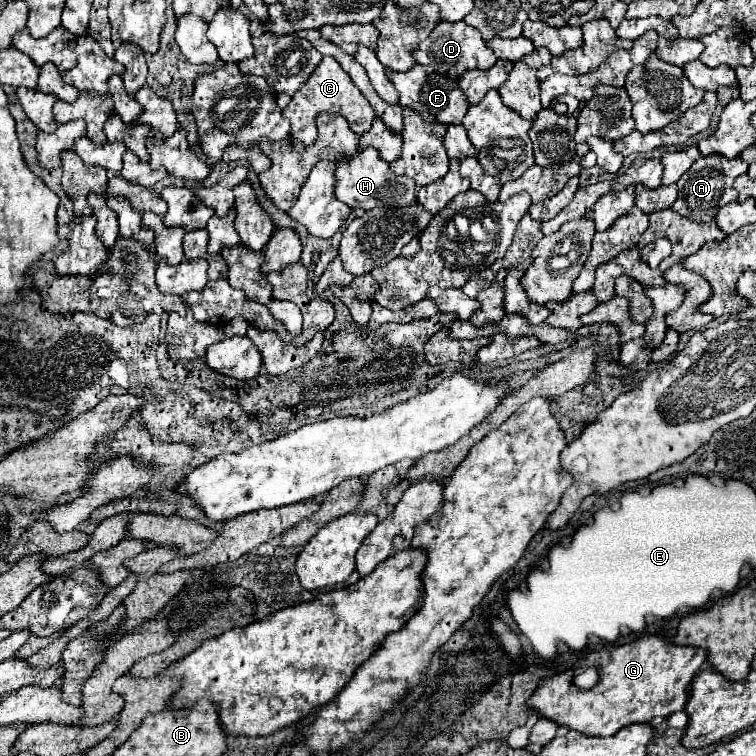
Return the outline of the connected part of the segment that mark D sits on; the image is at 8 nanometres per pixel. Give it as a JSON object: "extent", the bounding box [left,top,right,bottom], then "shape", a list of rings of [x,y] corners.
{"extent":[414,22,496,78],"shape":[[[440,22],[434,28],[434,34],[430,34],[426,42],[420,42],[414,58],[420,66],[434,70],[436,74],[448,74],[448,78],[460,78],[464,70],[490,70],[496,64],[496,56],[486,46],[480,32],[466,22]]]}

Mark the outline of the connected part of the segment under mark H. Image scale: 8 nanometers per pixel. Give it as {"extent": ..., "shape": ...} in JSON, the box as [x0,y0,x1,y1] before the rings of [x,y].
{"extent":[336,146,414,210],"shape":[[[368,146],[364,150],[358,148],[356,154],[352,154],[350,158],[342,158],[336,160],[336,198],[344,204],[348,204],[350,208],[364,208],[364,210],[372,210],[372,208],[382,208],[382,206],[408,206],[414,202],[414,184],[410,182],[410,178],[406,176],[396,176],[390,166],[378,156],[378,150]]]}

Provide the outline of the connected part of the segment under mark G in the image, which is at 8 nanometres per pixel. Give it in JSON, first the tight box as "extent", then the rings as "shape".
{"extent":[530,636,708,736],"shape":[[[642,636],[630,644],[604,648],[588,656],[588,666],[598,670],[594,688],[576,688],[572,670],[566,670],[542,682],[532,694],[530,706],[570,730],[580,730],[588,736],[612,736],[624,726],[636,722],[652,724],[682,710],[688,702],[688,686],[706,658],[708,650],[704,648],[678,646],[666,642],[664,636]]]}

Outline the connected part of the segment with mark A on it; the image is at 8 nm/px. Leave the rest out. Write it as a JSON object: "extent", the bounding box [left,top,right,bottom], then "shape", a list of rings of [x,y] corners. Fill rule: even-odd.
{"extent":[674,154,748,222],"shape":[[[710,154],[710,156],[704,156],[700,160],[696,160],[678,180],[678,200],[674,202],[674,210],[694,222],[710,222],[714,220],[716,216],[716,210],[730,204],[730,202],[736,202],[738,200],[738,192],[734,190],[732,182],[744,174],[748,170],[746,162],[742,158],[734,158],[734,160],[728,160],[728,158],[722,158],[720,154]]]}

